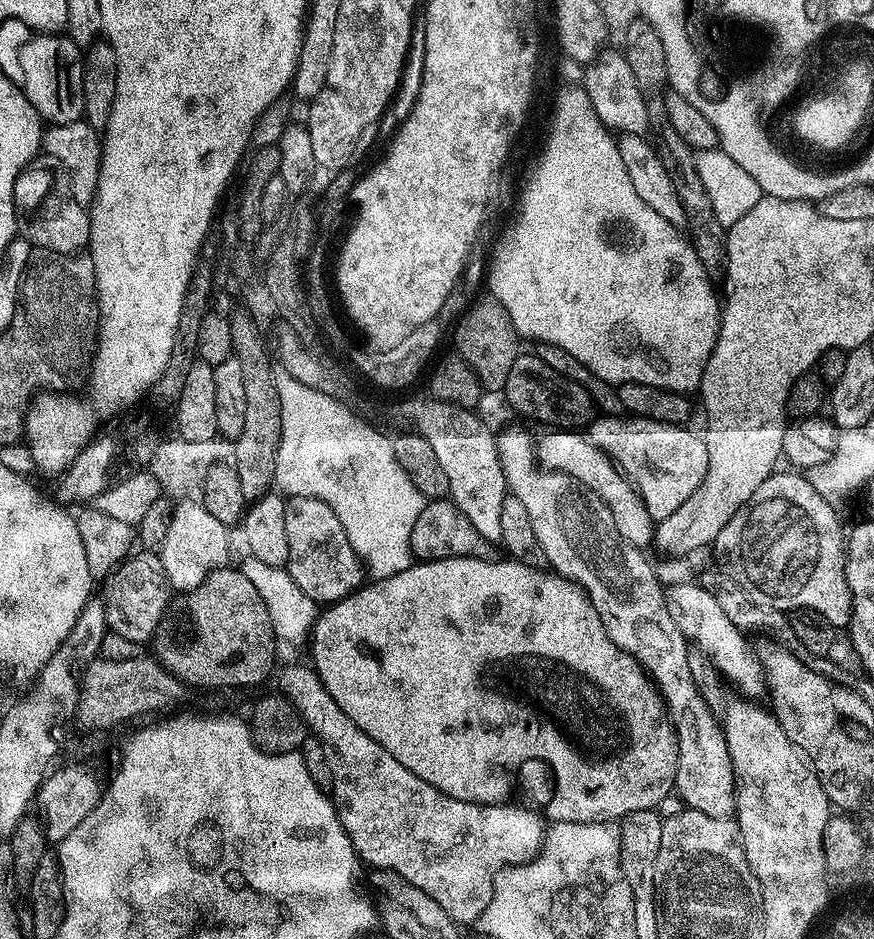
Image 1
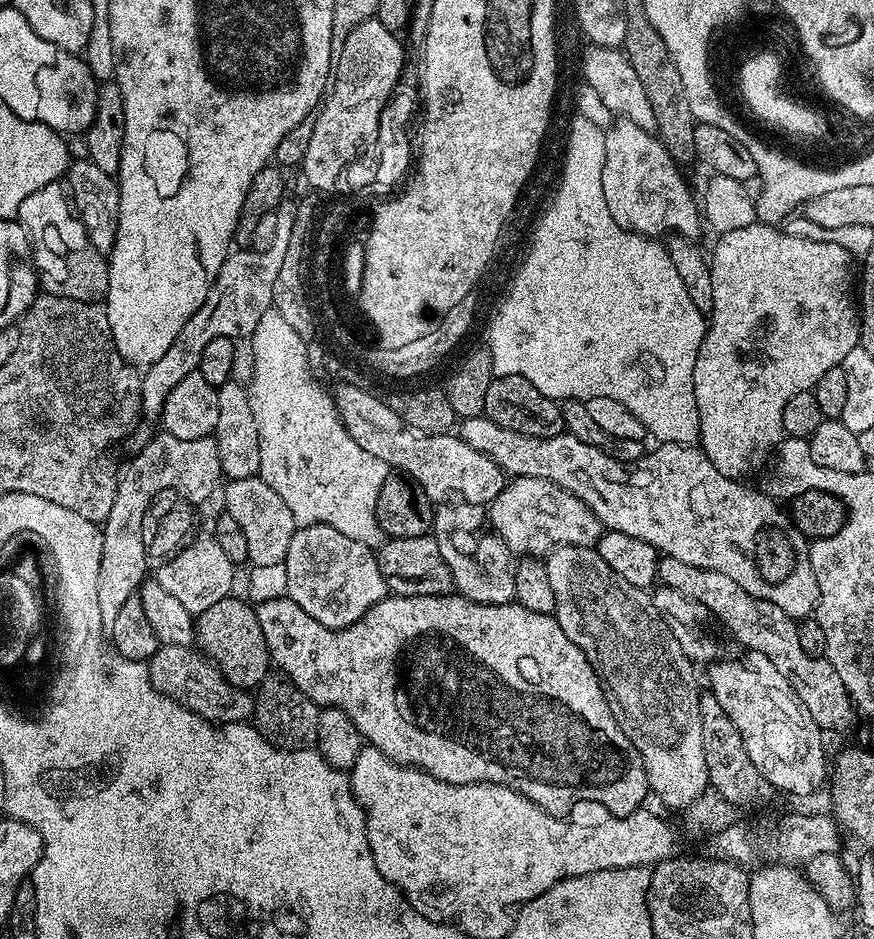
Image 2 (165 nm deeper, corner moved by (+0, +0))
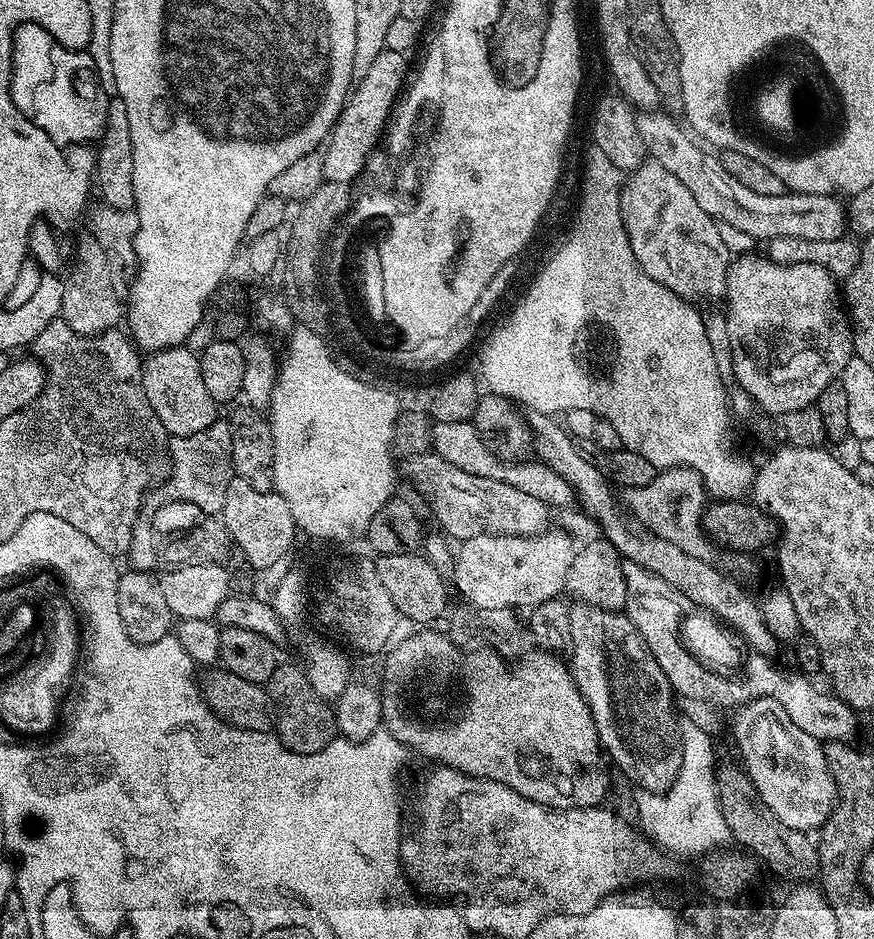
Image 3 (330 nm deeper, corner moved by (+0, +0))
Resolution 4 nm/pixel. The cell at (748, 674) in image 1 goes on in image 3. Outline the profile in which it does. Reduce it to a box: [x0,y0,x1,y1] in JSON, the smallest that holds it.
[732,696,836,834]

